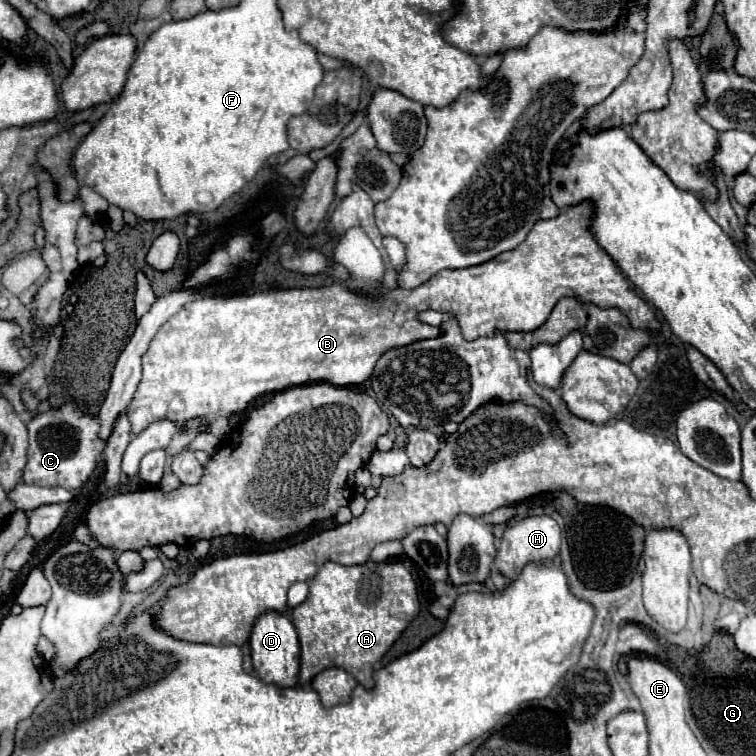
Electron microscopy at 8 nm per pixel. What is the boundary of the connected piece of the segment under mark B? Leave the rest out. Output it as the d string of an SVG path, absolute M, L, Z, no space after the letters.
M589 202L569 206L567 210L561 210L557 218L539 220L525 238L525 242L521 242L515 250L503 252L489 262L463 270L443 270L415 290L385 290L385 294L377 300L357 296L345 286L283 292L263 286L251 296L193 300L183 306L175 316L171 316L167 324L163 324L163 328L151 342L147 354L143 356L143 376L127 408L131 428L135 434L141 434L155 420L171 418L185 424L195 416L203 416L207 418L209 432L223 440L231 432L227 422L229 414L244 412L249 403L265 392L279 392L291 386L311 384L319 380L333 386L359 386L371 378L377 360L387 350L443 336L443 330L439 326L419 322L417 314L423 310L435 310L455 316L461 326L463 338L475 340L479 336L491 336L495 328L499 332L535 330L547 320L559 298L575 296L583 304L619 308L631 320L633 328L657 330L661 322L657 320L653 308L635 294L631 282L599 248L593 234L589 232L591 218L593 208Z

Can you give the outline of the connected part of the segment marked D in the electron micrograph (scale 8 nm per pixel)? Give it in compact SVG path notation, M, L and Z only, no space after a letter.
M267 610L259 614L259 618L253 624L251 636L249 636L249 646L251 646L251 658L253 658L253 668L257 670L259 678L267 684L275 684L279 688L295 686L297 684L297 674L299 674L299 640L295 626L291 620L281 614Z

